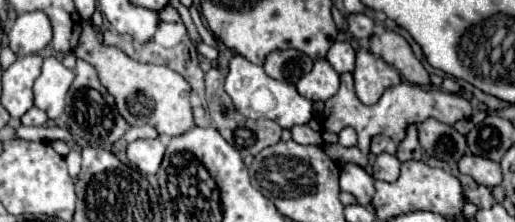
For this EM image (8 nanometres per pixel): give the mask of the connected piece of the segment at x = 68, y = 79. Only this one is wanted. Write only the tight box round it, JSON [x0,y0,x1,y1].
[35,56,75,118]

